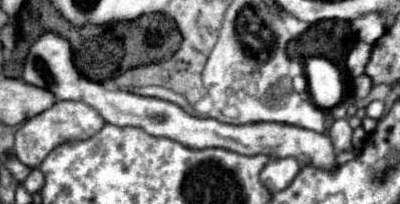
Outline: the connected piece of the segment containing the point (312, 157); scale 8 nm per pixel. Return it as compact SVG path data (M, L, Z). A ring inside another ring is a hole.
M45 31L29 49L25 57L23 81L29 85L51 91L57 99L83 101L111 125L133 125L141 127L153 137L167 137L191 149L223 147L241 155L267 155L267 157L295 157L303 165L315 165L321 169L335 169L335 149L325 133L315 133L295 125L281 123L251 123L251 125L227 125L215 119L193 117L185 113L179 105L163 99L141 97L121 89L107 89L105 83L95 83L77 73L71 59L71 45L53 31Z

